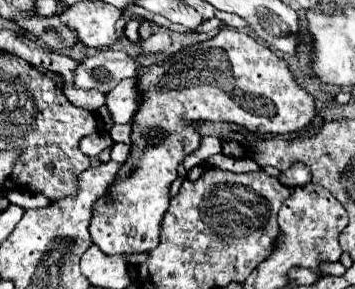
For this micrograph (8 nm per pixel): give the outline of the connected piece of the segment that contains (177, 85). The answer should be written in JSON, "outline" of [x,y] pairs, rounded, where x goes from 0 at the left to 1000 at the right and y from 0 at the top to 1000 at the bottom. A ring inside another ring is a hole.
{"outline":[[[631,97],[597,138],[524,159],[451,228],[406,235],[389,249],[389,298],[400,311],[400,353],[377,401],[372,533],[332,595],[321,644],[265,706],[270,796],[254,796],[254,810],[293,879],[394,879],[445,851],[451,768],[479,713],[479,637],[496,616],[496,581],[563,498],[546,415],[659,422],[715,464],[811,464],[851,450],[896,394],[885,332],[834,284],[800,201],[777,194],[749,152],[738,159],[738,145],[721,145],[693,111],[648,97]]]}

